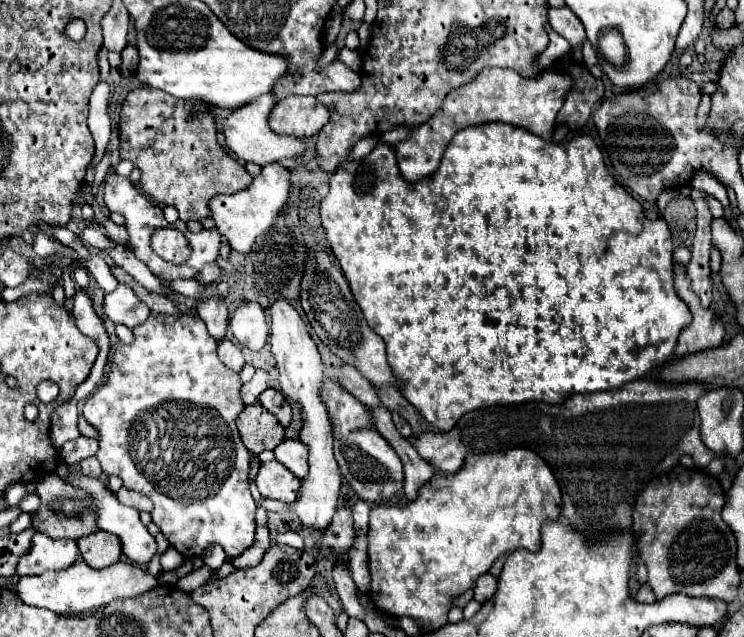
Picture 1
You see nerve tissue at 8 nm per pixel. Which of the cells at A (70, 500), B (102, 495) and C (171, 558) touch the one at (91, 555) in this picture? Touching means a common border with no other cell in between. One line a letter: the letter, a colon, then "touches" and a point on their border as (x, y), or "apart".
A: touches (87, 534)
B: touches (116, 536)
C: apart

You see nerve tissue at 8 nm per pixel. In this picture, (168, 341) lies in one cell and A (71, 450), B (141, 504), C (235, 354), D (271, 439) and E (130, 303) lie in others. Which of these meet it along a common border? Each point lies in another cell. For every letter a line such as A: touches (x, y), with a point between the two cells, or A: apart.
A: touches (98, 447)
B: touches (140, 492)
C: touches (222, 361)
D: touches (239, 433)
E: touches (143, 322)

